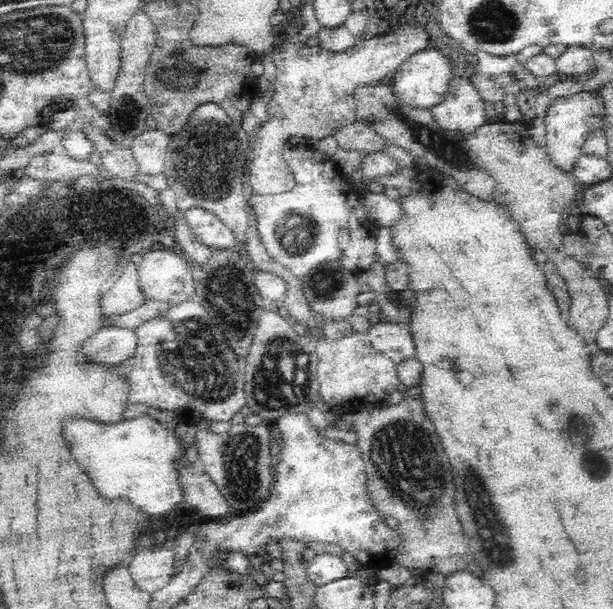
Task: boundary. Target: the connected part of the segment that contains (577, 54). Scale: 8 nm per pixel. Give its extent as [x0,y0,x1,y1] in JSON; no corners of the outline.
[555,46,596,78]

